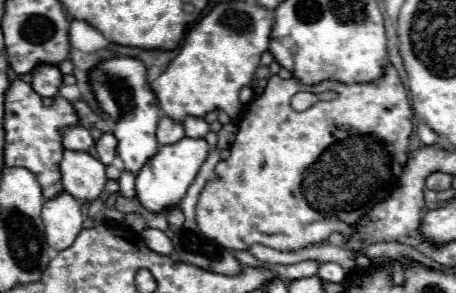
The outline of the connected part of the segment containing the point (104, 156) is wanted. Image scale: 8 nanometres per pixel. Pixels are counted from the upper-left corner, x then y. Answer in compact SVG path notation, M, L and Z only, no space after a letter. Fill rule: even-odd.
M103 133L95 143L95 151L105 165L111 165L111 161L117 155L117 139L111 133Z

